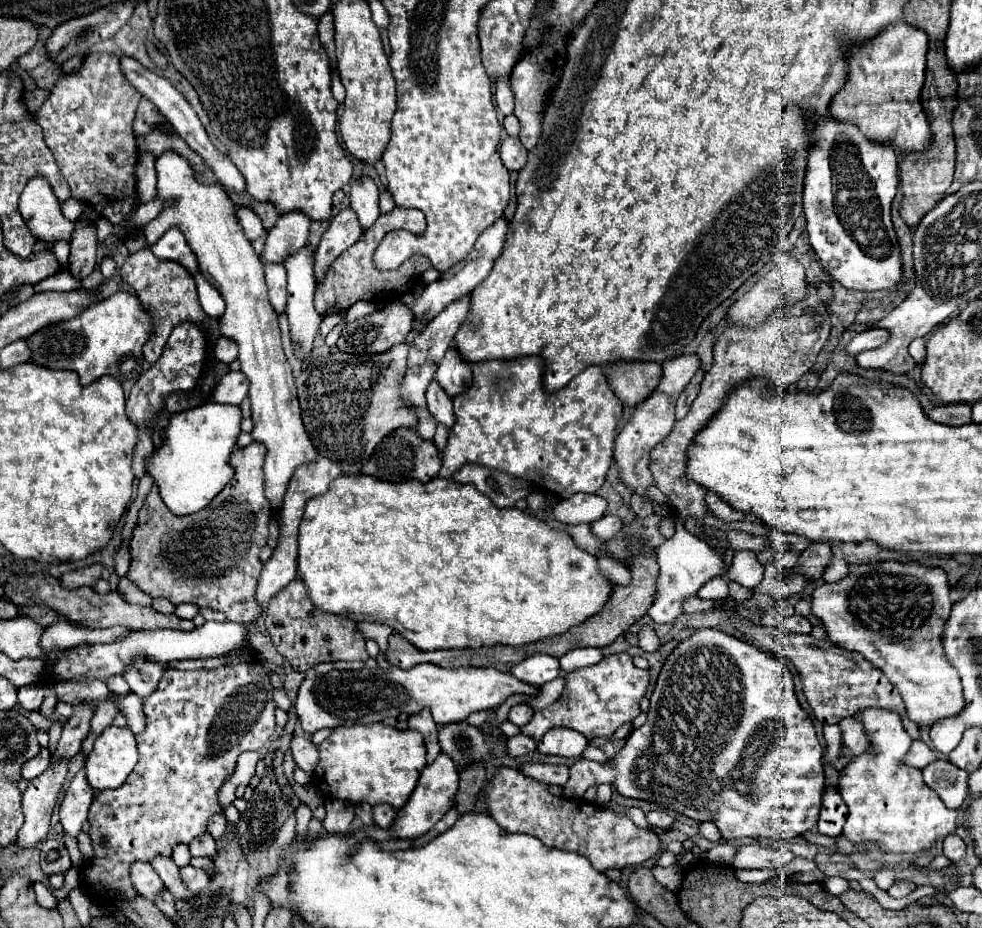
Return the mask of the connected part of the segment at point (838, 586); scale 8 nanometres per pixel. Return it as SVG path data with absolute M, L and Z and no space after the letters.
M898 561L864 563L854 567L838 583L814 585L810 607L812 615L824 623L828 639L832 639L834 645L846 651L862 653L864 659L868 659L874 667L884 671L890 683L898 687L906 703L908 717L918 727L932 727L934 723L946 717L956 717L966 707L960 675L946 659L942 647L942 631L952 609L950 583L942 569L928 569L918 563L904 565Z

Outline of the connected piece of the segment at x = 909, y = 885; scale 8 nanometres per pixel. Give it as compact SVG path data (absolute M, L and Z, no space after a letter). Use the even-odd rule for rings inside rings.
M896 879L890 889L886 891L890 897L904 897L908 895L910 891L914 891L914 883L912 881L906 881L906 879Z

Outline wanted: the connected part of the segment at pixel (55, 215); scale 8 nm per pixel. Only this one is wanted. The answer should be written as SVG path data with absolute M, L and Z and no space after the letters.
M32 179L26 185L20 197L20 215L34 239L48 245L56 241L70 241L76 229L76 223L62 215L60 203L44 179Z

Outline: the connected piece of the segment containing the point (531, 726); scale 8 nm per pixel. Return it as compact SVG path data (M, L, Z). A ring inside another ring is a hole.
M626 653L604 657L598 665L582 667L566 675L564 695L568 695L568 703L552 703L550 707L536 711L532 721L524 725L520 731L532 737L536 743L544 737L546 731L554 727L568 727L582 733L588 741L594 737L610 737L620 725L632 721L640 715L640 699L648 689L648 671L638 669L632 663L632 657Z

